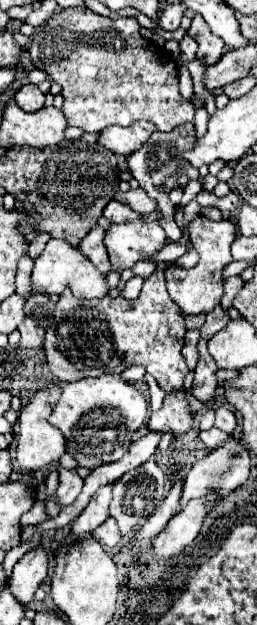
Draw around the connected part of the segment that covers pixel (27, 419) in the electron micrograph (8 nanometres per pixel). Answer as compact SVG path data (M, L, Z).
M50 386L46 390L36 392L30 402L20 410L18 414L18 446L16 446L16 464L22 472L26 474L34 474L42 468L50 468L54 464L58 464L60 456L66 452L66 444L64 444L64 436L60 434L58 428L54 428L48 422L48 416L52 414L52 406L58 402L60 398L60 388Z

